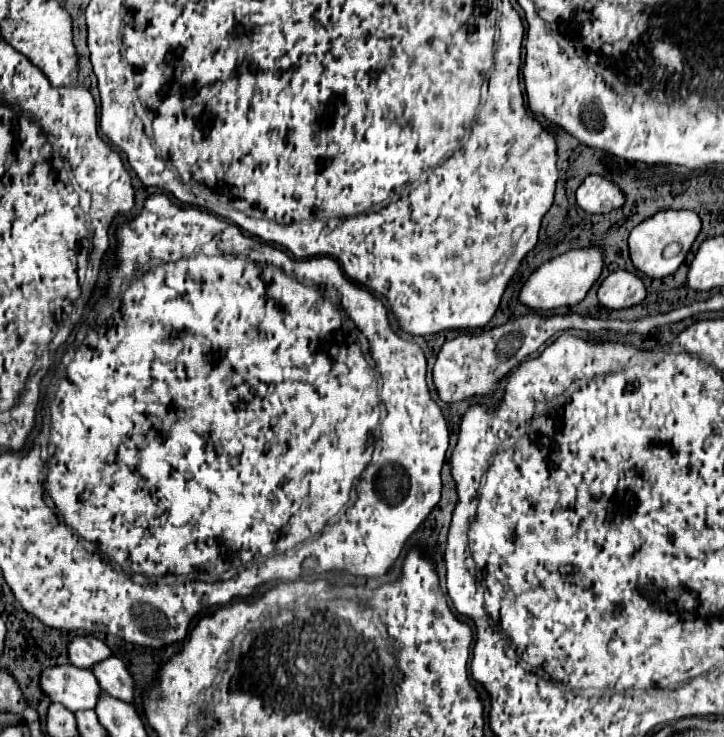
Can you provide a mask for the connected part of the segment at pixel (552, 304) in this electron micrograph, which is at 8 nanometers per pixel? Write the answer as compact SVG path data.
M589 246L589 248L577 248L569 250L545 264L541 264L525 282L521 288L519 300L533 308L533 310L553 310L559 306L575 306L585 298L589 288L597 282L603 270L603 258L605 250L601 246Z

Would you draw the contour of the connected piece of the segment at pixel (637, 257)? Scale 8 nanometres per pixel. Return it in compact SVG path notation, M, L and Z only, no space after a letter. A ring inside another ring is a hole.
M661 210L655 216L643 220L639 226L635 226L631 230L631 236L629 236L631 262L639 272L647 274L649 278L665 278L665 276L673 274L683 264L685 254L693 246L699 232L701 232L701 218L697 216L697 212L691 212L691 210ZM671 242L679 242L683 246L683 250L681 250L681 254L677 254L673 258L665 258L663 250Z

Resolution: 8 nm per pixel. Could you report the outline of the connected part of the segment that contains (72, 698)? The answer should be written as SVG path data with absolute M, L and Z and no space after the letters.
M71 664L47 668L41 674L41 688L53 702L63 704L71 712L95 708L101 694L95 674L91 670L79 670Z

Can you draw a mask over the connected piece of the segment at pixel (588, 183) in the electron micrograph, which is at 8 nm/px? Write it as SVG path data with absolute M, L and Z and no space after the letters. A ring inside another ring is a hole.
M599 174L587 176L577 190L577 204L589 214L607 214L621 208L625 200L623 190Z

